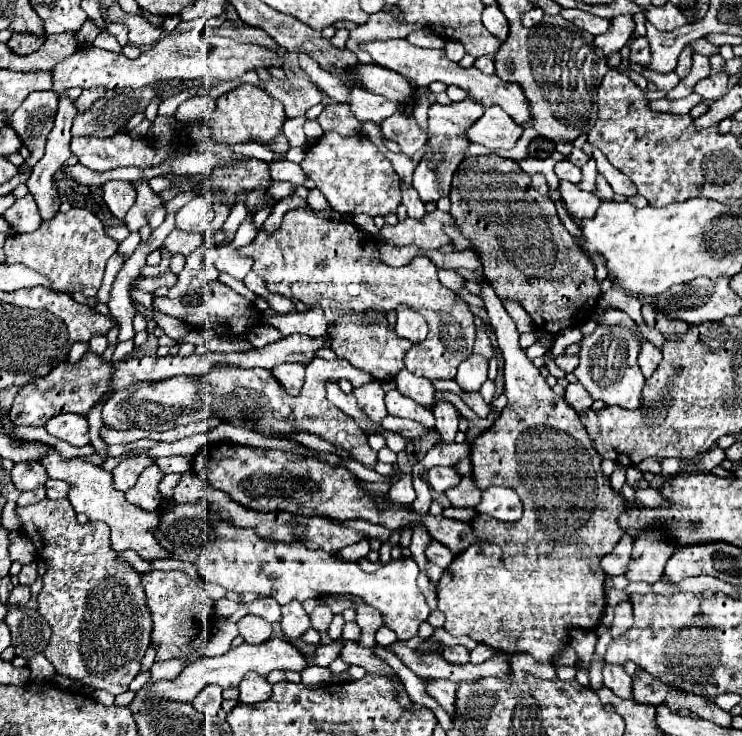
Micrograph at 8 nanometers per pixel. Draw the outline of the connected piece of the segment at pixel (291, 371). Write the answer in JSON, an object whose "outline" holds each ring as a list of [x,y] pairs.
{"outline":[[[279,364],[271,370],[271,374],[285,388],[285,392],[291,392],[291,396],[297,396],[301,392],[305,380],[303,364]]]}

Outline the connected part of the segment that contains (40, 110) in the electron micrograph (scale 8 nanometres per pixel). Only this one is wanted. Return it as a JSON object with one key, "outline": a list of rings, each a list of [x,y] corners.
{"outline":[[[31,92],[23,104],[13,112],[9,126],[23,140],[23,146],[31,152],[27,166],[33,166],[45,152],[47,134],[53,128],[53,120],[57,114],[59,96],[55,92]]]}

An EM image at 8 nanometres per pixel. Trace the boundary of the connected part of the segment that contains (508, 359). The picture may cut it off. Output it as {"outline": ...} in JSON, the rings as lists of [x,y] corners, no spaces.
{"outline":[[[481,270],[473,272],[479,282],[481,282],[481,292],[479,298],[483,300],[483,306],[489,314],[489,324],[495,330],[499,348],[503,352],[505,358],[505,396],[507,396],[507,406],[505,410],[499,414],[499,418],[493,422],[493,426],[489,430],[485,430],[483,434],[479,434],[473,442],[471,442],[471,466],[473,466],[473,480],[475,484],[479,484],[479,488],[489,488],[489,486],[507,486],[513,488],[521,502],[523,502],[523,518],[517,522],[501,522],[497,518],[491,516],[475,516],[471,520],[471,528],[477,536],[477,542],[471,544],[465,552],[457,554],[457,558],[449,564],[449,568],[443,572],[439,584],[437,584],[437,596],[439,596],[439,610],[445,614],[445,630],[453,636],[469,636],[479,644],[487,644],[495,650],[507,652],[507,654],[519,654],[519,652],[527,652],[531,654],[535,660],[539,662],[553,662],[555,654],[559,654],[565,644],[569,644],[569,626],[577,626],[579,630],[593,630],[599,626],[601,622],[601,614],[605,610],[605,592],[603,592],[603,570],[599,568],[599,556],[611,552],[611,548],[615,548],[615,544],[619,542],[619,538],[623,536],[623,530],[617,524],[617,518],[623,514],[623,496],[613,492],[609,486],[609,478],[603,476],[601,472],[601,460],[599,454],[595,452],[595,448],[591,448],[591,442],[587,440],[587,430],[583,428],[577,412],[565,402],[565,398],[555,396],[551,386],[545,382],[545,376],[533,366],[533,362],[525,356],[525,350],[519,346],[519,332],[515,328],[513,318],[507,314],[507,310],[503,308],[501,298],[495,294],[495,290],[485,284],[485,276]]]}

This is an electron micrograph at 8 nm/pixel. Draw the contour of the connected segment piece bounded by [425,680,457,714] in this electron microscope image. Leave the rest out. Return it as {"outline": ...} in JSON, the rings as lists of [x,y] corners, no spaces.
{"outline":[[[427,680],[427,694],[433,696],[437,702],[443,702],[443,708],[451,714],[453,702],[455,702],[455,688],[457,684],[447,680]]]}

